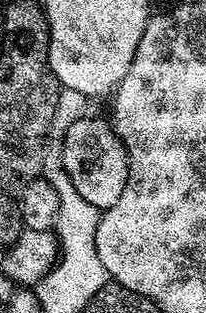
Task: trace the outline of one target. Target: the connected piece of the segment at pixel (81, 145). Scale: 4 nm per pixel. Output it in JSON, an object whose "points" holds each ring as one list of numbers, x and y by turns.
{"points":[[86,115,73,122,64,130,63,147,61,149,61,165,64,176,75,187,87,203,91,203,99,211,104,211,113,206,115,199,123,195,123,187,127,187,129,174,129,152,119,135,114,131,112,124,101,117]]}

